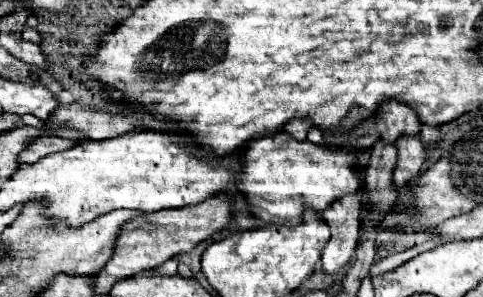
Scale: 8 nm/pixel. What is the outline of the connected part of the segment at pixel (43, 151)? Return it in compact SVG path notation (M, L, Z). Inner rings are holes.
M44 136L37 138L28 143L28 147L24 151L20 151L18 155L18 163L34 163L36 158L41 159L51 153L64 151L72 148L76 142L63 139L57 136Z

